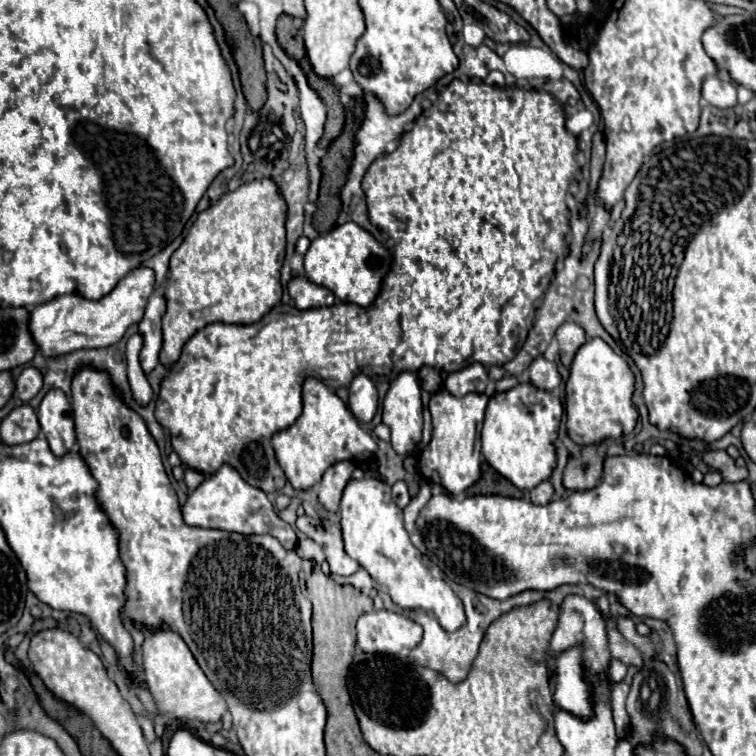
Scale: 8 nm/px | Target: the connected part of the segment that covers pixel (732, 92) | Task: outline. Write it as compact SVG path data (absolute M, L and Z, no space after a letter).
M706 77L702 83L702 97L720 109L736 105L736 85L730 81L720 81L718 77Z

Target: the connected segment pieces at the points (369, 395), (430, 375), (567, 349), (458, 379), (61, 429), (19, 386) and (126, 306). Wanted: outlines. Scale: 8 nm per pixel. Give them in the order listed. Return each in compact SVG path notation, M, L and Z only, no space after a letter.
M356 375L348 391L350 391L348 409L352 411L352 415L362 423L370 423L378 407L378 391L370 377Z
M422 367L418 373L418 379L420 379L422 389L426 389L430 393L436 393L442 387L442 375L430 367Z
M572 321L562 323L556 329L556 339L560 343L560 361L562 361L562 365L564 367L570 367L570 363L574 359L574 353L586 341L582 327L576 325L576 323L572 323Z
M472 363L472 365L468 365L456 373L450 373L444 385L452 395L464 397L468 393L488 393L490 379L488 379L484 365Z
M52 389L46 393L38 407L38 421L40 429L56 457L64 457L74 449L76 435L74 435L74 417L72 407L64 391Z
M26 367L16 379L16 395L26 403L42 389L42 373L34 367Z
M138 267L130 271L106 297L98 301L84 299L80 295L60 295L44 305L32 307L28 329L38 351L44 357L60 357L76 349L100 349L110 347L122 339L132 323L138 323L144 315L148 297L154 291L154 271Z

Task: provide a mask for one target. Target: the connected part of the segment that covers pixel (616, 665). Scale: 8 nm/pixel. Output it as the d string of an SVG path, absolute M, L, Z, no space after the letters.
M612 659L610 665L608 665L610 683L620 683L624 679L624 675L626 675L626 665L622 661L618 661L618 659Z

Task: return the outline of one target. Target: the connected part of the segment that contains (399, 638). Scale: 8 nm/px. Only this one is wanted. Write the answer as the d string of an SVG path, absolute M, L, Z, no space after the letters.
M386 609L362 615L356 623L356 631L358 631L356 645L364 653L392 653L392 655L396 655L402 649L414 649L422 639L422 627L418 623L414 623L412 619L408 619L400 613L392 613Z

